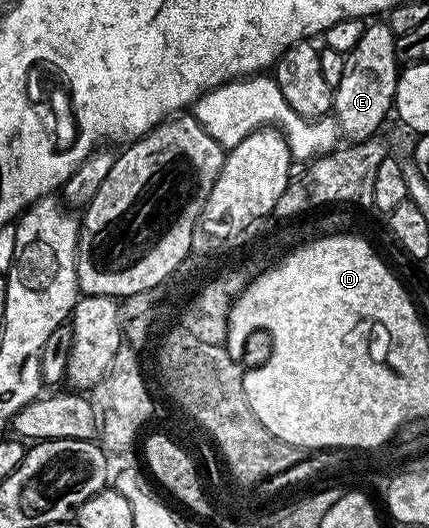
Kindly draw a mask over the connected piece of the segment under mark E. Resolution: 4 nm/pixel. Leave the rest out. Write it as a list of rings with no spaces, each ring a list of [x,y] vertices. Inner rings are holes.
[[[373,20],[366,25],[359,44],[350,54],[345,55],[343,80],[333,91],[332,117],[337,129],[345,134],[350,143],[363,142],[378,133],[385,117],[391,114],[397,100],[397,75],[399,59],[397,56],[398,35],[393,33],[388,21]]]

